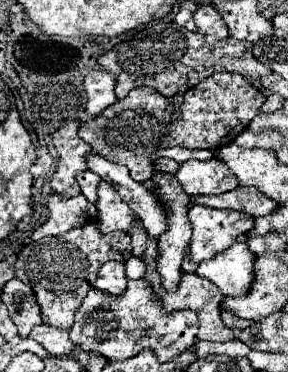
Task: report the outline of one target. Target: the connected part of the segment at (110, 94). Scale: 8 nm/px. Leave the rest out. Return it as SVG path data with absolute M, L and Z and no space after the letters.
M95 69L85 77L85 93L87 93L87 113L91 117L101 115L111 103L117 101L115 97L115 75L105 69Z

